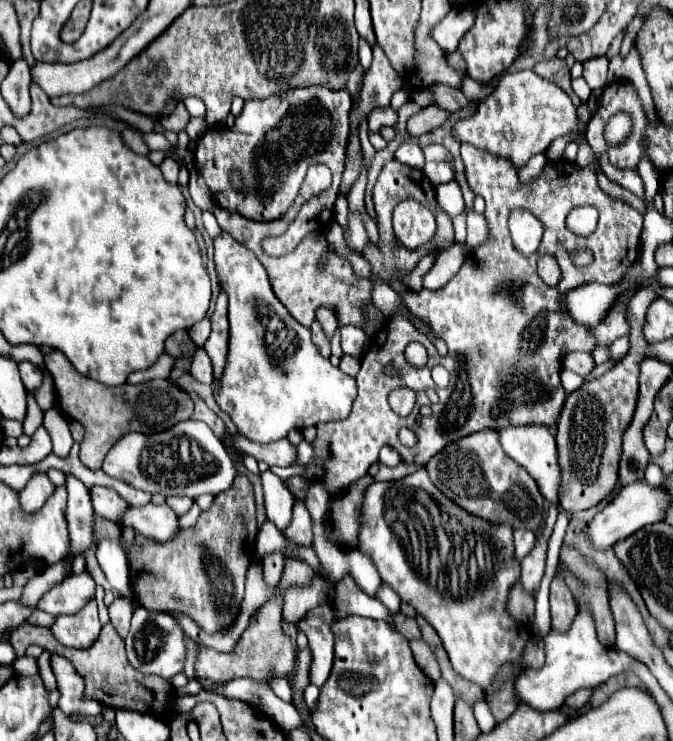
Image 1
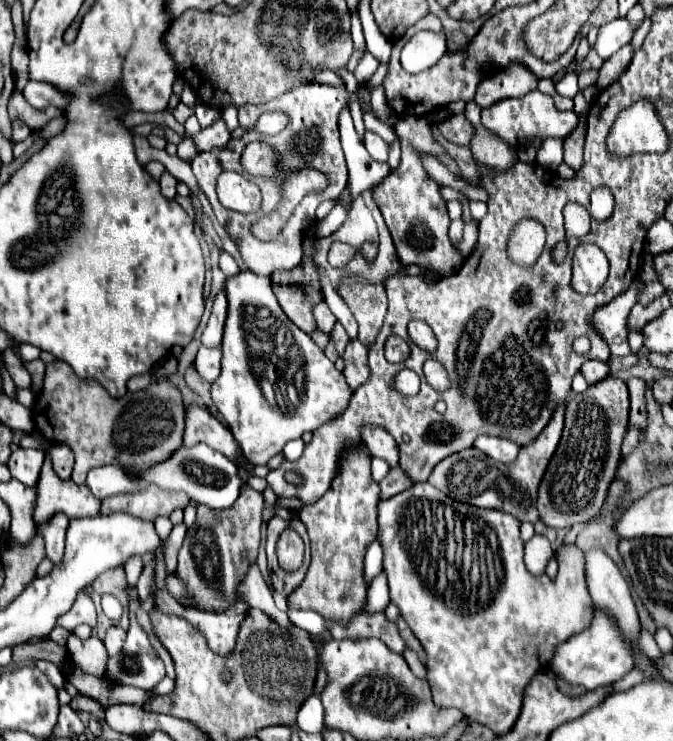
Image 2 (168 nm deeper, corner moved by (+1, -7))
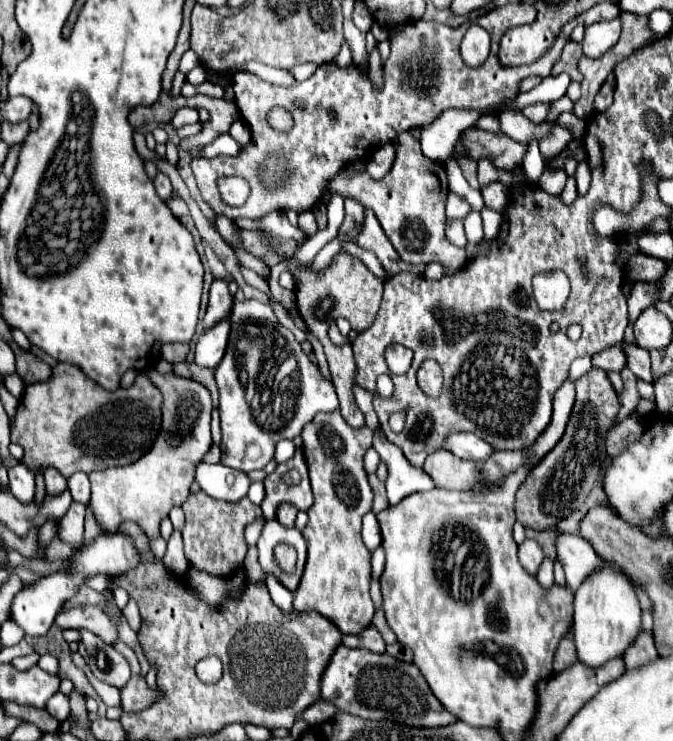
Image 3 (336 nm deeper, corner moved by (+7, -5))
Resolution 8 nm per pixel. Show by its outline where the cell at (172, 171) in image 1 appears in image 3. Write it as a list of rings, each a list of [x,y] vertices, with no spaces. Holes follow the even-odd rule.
[[[162,172],[156,174],[156,178],[154,178],[154,188],[156,188],[156,192],[158,192],[158,196],[160,196],[162,200],[168,200],[168,198],[172,196],[172,184],[170,184],[168,176],[162,174]]]

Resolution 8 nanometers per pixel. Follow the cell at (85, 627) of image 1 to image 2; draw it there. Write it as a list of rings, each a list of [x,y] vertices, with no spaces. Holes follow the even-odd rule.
[[[70,634],[66,646],[68,646],[72,662],[82,672],[92,674],[92,676],[102,676],[104,674],[108,654],[106,654],[106,648],[104,648],[104,644],[102,644],[102,640],[98,636],[82,640],[76,634]]]

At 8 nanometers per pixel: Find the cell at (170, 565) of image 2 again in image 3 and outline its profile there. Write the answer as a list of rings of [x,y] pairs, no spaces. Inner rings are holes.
[[[178,530],[172,532],[170,540],[168,540],[168,550],[164,556],[164,566],[172,572],[172,574],[186,574],[188,572],[188,560],[184,556],[184,548],[182,548],[182,534]]]

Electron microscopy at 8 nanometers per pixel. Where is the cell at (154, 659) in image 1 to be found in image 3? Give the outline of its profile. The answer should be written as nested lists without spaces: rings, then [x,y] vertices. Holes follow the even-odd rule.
[[[78,630],[78,634],[80,634],[80,642],[86,646],[88,652],[86,662],[92,674],[110,686],[122,688],[130,680],[130,666],[126,658],[96,634],[88,630]]]

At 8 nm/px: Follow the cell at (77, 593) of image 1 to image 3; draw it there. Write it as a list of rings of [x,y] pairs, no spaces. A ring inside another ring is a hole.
[[[102,604],[80,606],[64,610],[56,616],[56,624],[60,628],[86,628],[98,634],[106,644],[114,644],[118,640],[118,626],[116,622],[104,612]]]

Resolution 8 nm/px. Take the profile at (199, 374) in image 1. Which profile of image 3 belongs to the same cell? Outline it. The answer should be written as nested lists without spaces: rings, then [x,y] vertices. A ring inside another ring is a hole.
[[[226,316],[224,320],[214,324],[200,336],[196,344],[196,364],[206,366],[206,368],[216,368],[226,352],[228,334],[230,334],[230,326],[228,326],[228,316]]]

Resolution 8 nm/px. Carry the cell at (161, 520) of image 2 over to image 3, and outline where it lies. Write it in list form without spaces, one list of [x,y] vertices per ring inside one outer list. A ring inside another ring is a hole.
[[[158,536],[156,538],[149,538],[149,543],[155,558],[161,560],[166,552],[167,541]]]

